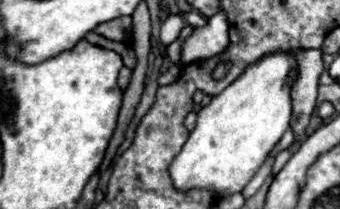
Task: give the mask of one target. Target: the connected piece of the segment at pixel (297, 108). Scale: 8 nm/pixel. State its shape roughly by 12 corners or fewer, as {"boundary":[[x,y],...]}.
{"boundary":[[300,49],[292,87],[294,141],[304,137],[324,71],[320,49]]}

